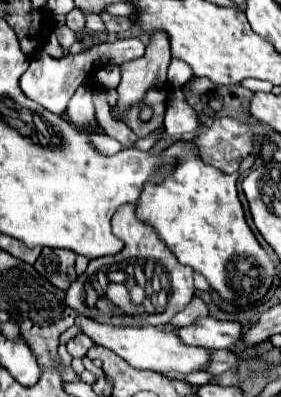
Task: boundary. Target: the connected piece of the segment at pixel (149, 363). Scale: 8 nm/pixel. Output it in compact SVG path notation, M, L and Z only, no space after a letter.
M77 315L81 331L93 339L95 345L103 345L123 357L135 369L151 369L151 371L179 371L193 373L203 369L209 363L209 349L203 347L187 347L175 333L167 333L161 327L117 327L107 323L97 323L85 315Z

